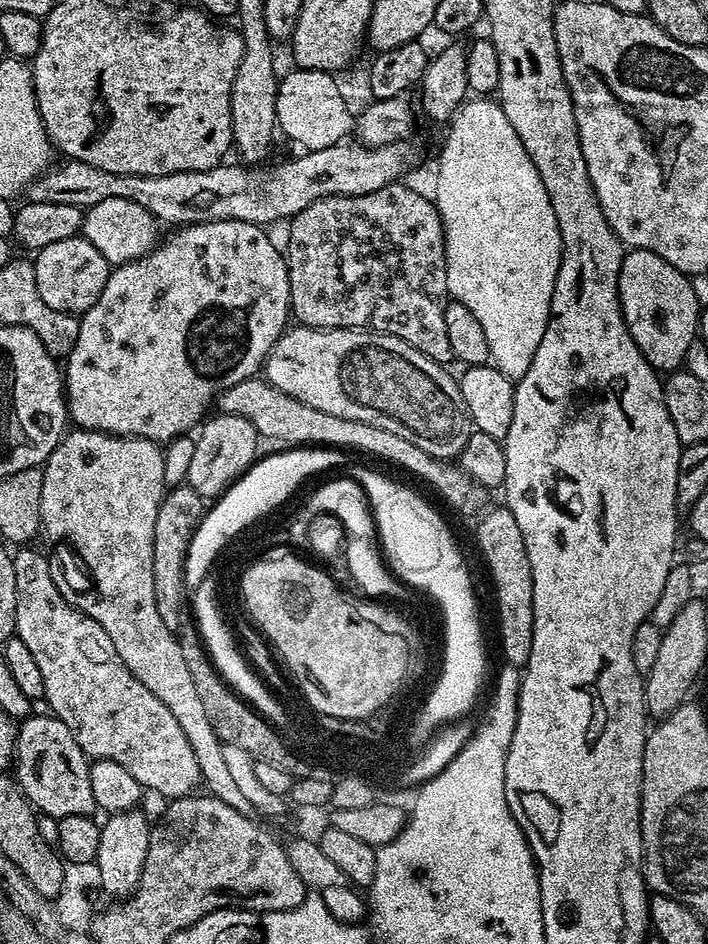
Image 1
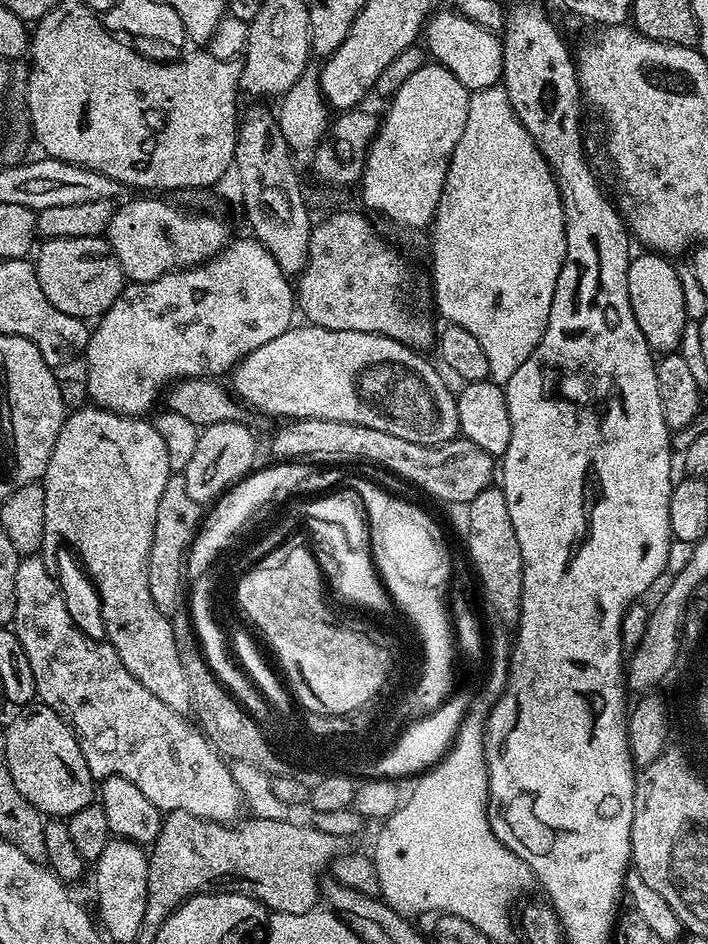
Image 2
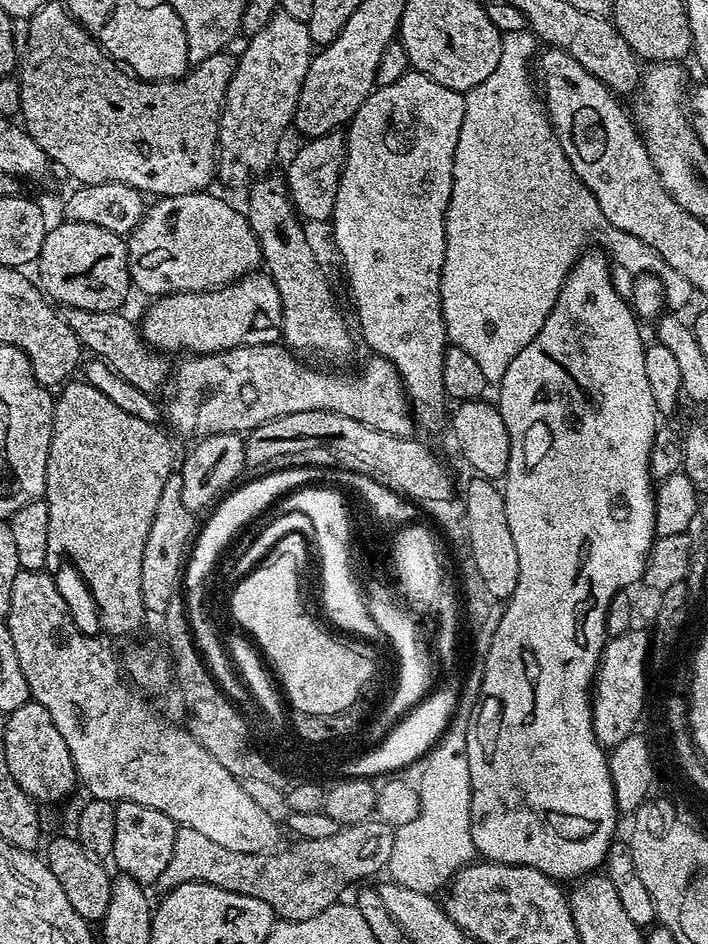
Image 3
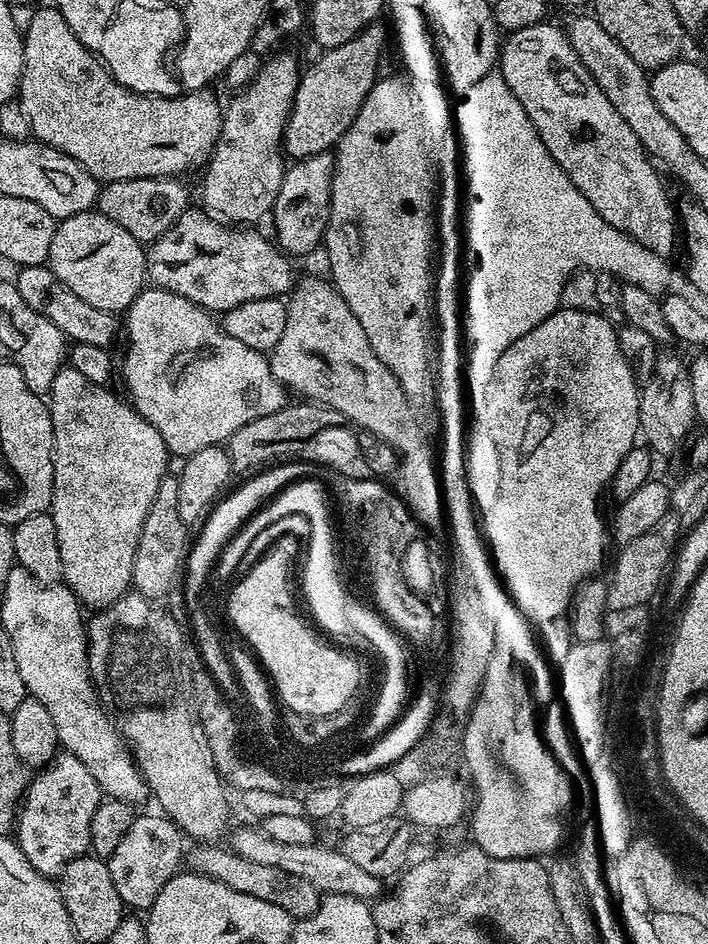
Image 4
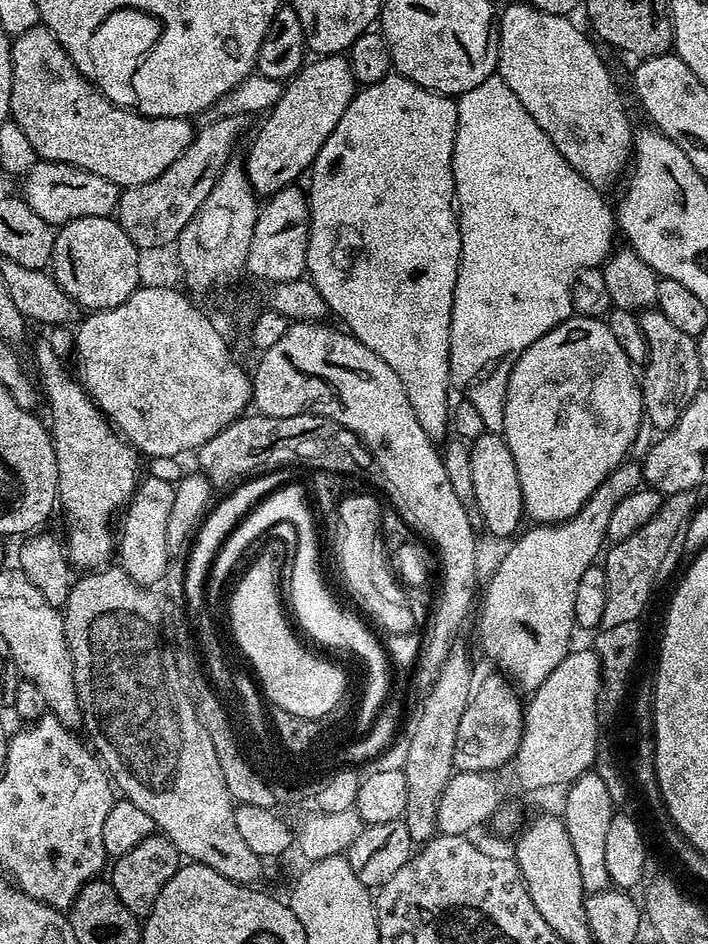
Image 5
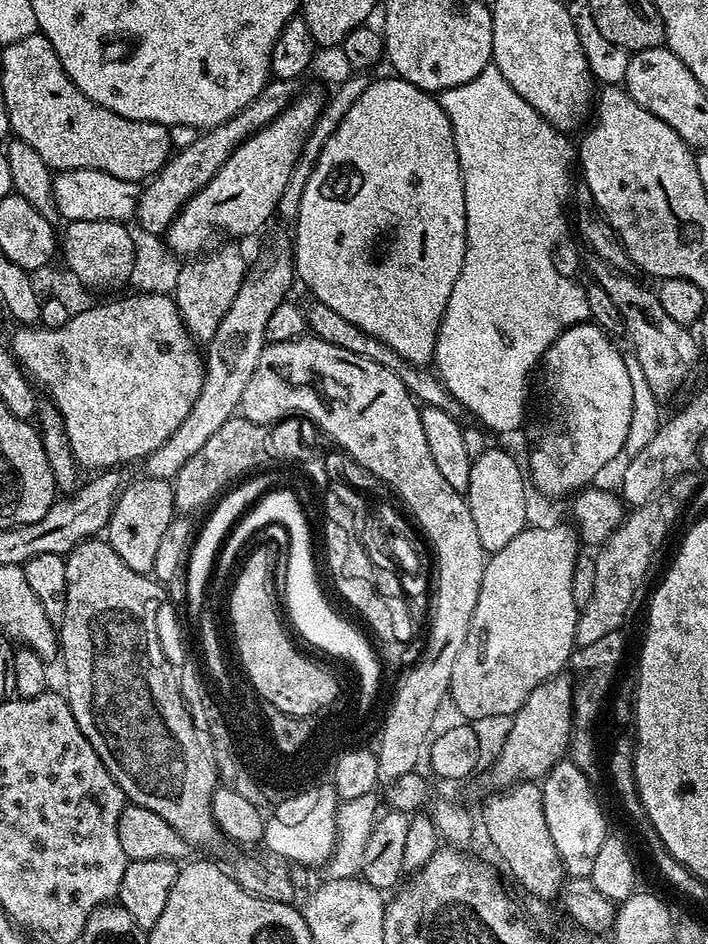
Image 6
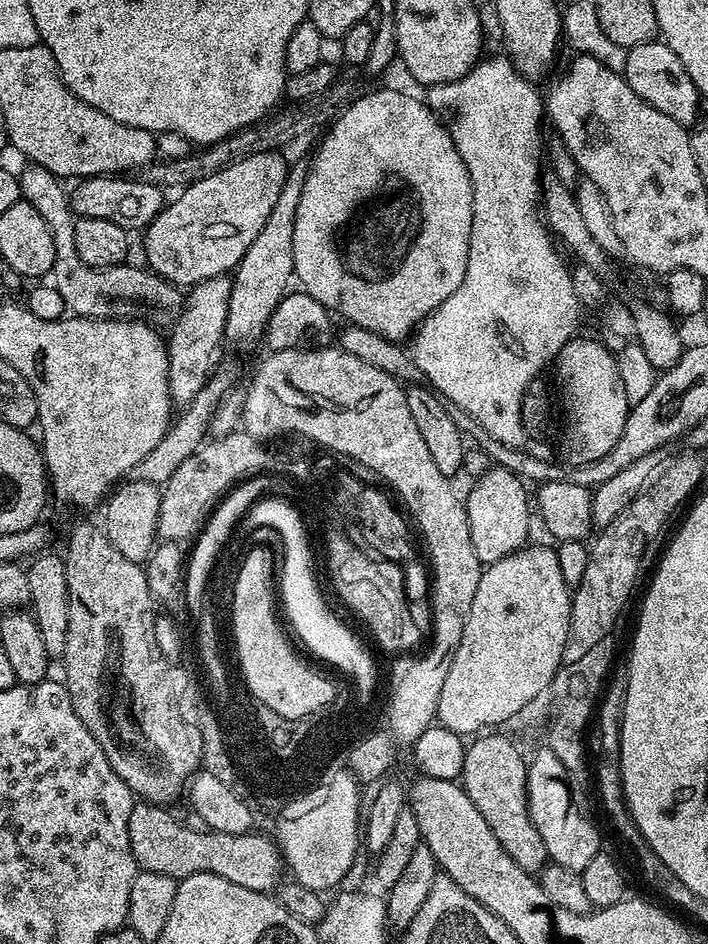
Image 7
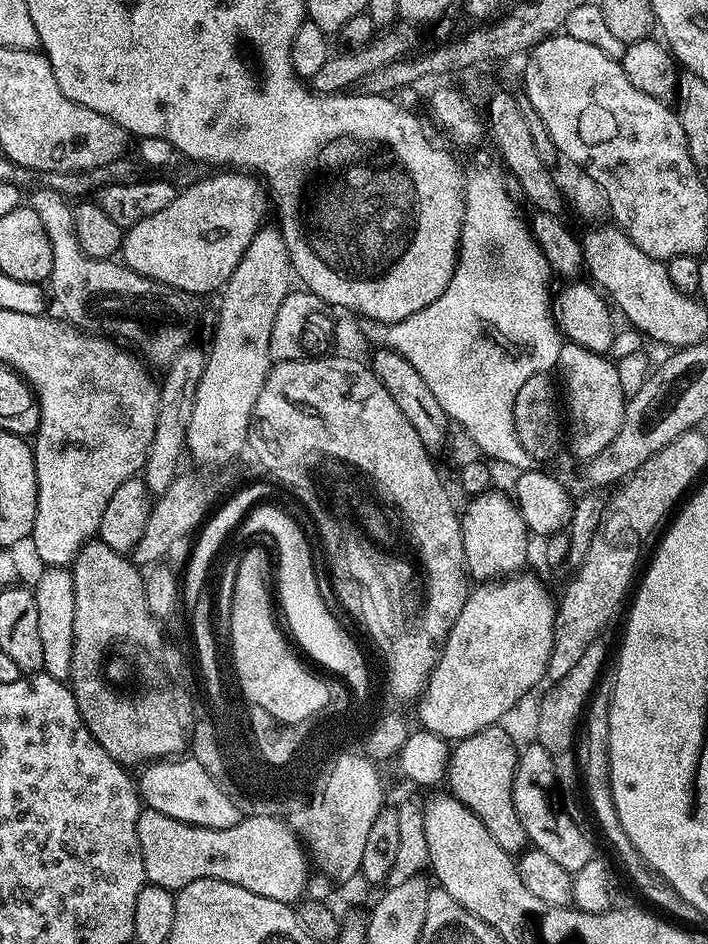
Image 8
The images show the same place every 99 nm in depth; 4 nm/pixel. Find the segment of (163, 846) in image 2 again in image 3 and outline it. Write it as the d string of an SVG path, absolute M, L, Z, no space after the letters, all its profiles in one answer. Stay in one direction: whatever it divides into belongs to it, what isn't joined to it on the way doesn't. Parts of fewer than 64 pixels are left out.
M369 818L341 827L333 836L300 842L289 852L251 856L226 850L193 828L177 827L176 849L158 884L164 890L190 882L213 884L266 902L280 920L305 920L322 914L322 910L337 903L336 891L343 884L383 873L387 869L395 837L391 825L379 818Z

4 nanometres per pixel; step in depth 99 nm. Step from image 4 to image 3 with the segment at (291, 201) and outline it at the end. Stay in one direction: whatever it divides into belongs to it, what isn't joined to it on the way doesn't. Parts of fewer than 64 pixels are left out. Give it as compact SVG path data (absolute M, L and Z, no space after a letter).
M343 131L328 132L326 135L311 137L304 142L296 157L288 164L286 183L288 196L296 208L297 216L308 220L332 219L332 204L338 194L340 176L344 172L344 159L348 153L348 142Z

